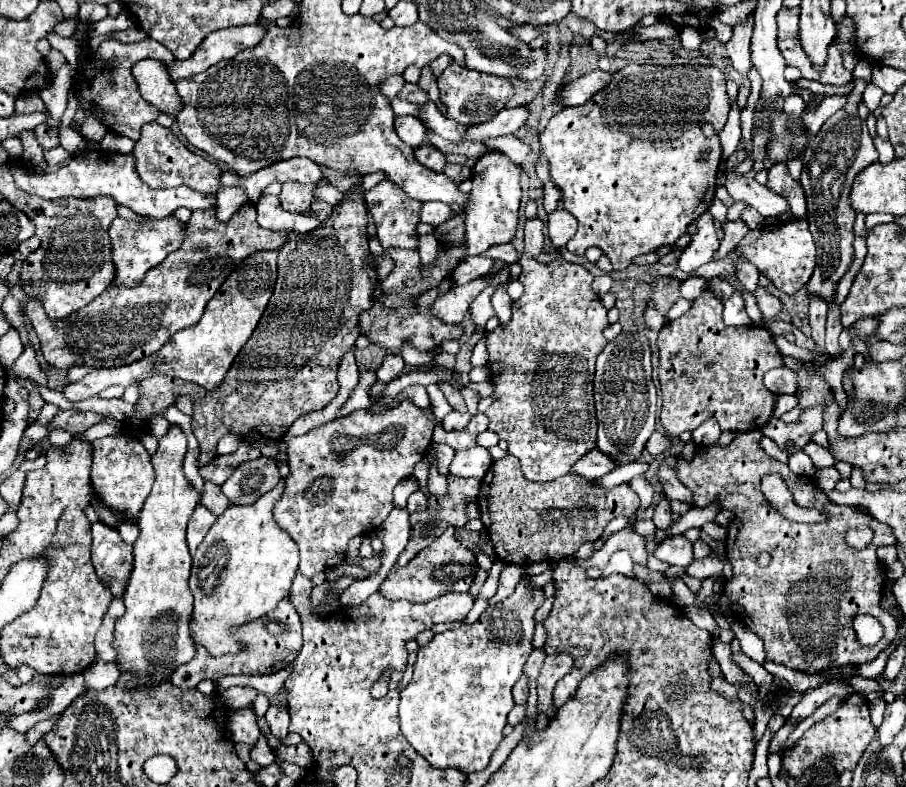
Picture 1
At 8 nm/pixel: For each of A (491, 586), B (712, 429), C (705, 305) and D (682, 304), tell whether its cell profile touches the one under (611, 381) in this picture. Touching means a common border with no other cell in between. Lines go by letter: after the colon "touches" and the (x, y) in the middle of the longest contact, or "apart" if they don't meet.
A: apart
B: apart
C: touches (658, 405)
D: apart

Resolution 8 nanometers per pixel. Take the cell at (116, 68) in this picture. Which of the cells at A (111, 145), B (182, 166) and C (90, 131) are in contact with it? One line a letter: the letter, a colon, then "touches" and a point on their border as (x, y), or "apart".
A: touches (122, 135)
B: touches (143, 125)
C: touches (98, 119)

